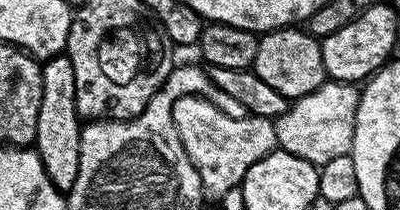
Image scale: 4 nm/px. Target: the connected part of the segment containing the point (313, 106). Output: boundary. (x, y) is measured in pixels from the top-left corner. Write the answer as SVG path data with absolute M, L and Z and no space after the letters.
M327 79L316 91L297 98L284 115L273 118L277 148L319 167L328 163L328 159L347 156L356 131L356 107L359 103L357 84Z

